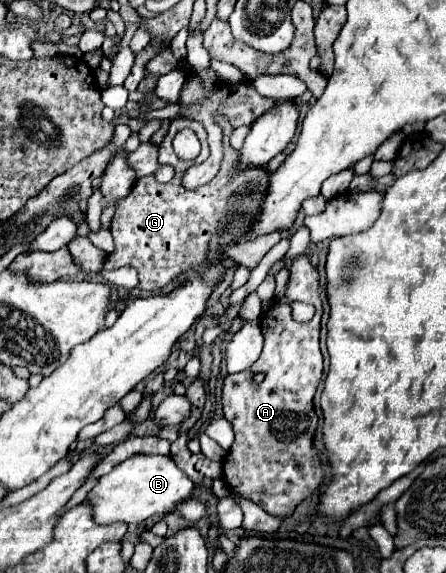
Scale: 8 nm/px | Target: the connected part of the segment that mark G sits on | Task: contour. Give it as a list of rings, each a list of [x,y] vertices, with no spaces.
[[[216,112],[215,117],[223,130],[224,146],[224,158],[218,174],[206,186],[196,190],[186,190],[180,184],[184,170],[192,166],[194,160],[188,162],[180,160],[172,150],[172,140],[180,130],[190,128],[202,142],[204,146],[202,156],[206,156],[206,130],[194,120],[173,119],[170,132],[160,146],[160,164],[170,164],[176,170],[176,174],[166,184],[160,184],[154,178],[140,178],[134,184],[130,196],[116,206],[110,226],[116,250],[106,258],[104,270],[134,266],[140,278],[138,288],[154,292],[164,288],[170,280],[174,280],[182,272],[216,260],[222,254],[220,246],[236,244],[238,240],[244,238],[246,230],[258,216],[270,174],[264,168],[246,170],[246,174],[234,174],[234,162],[238,160],[238,150],[232,150],[228,142],[232,134],[232,126],[222,113]]]

